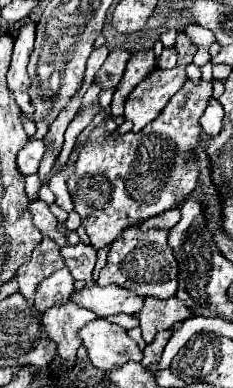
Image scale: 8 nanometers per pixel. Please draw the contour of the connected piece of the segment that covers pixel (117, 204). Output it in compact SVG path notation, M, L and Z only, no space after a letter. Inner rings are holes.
M188 80L182 90L172 96L158 118L144 126L140 134L128 132L120 138L110 134L104 126L108 116L90 132L87 143L78 148L76 168L68 176L66 184L94 248L104 248L128 226L174 208L180 198L196 188L198 164L194 150L200 146L202 138L198 120L204 114L210 96L212 82L202 80L200 84L192 84ZM114 136L116 140L101 143L102 138Z

